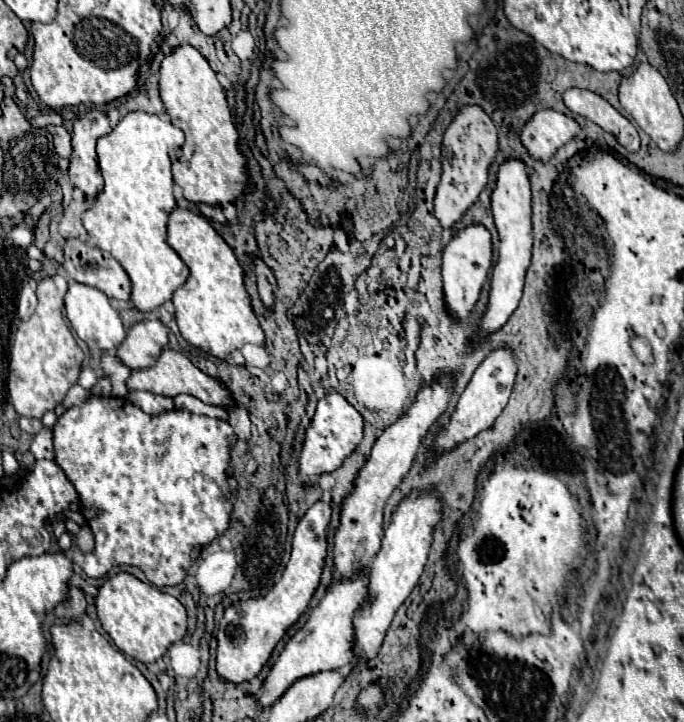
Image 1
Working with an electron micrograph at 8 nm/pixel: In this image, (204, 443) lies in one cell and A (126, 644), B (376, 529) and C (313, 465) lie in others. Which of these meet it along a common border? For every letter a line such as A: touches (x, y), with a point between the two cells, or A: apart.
A: touches (153, 584)
B: apart
C: apart

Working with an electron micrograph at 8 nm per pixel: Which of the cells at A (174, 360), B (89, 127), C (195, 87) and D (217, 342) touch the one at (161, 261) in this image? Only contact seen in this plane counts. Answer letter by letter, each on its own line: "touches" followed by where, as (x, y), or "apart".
A: apart
B: touches (98, 163)
C: touches (173, 148)
D: touches (176, 254)

